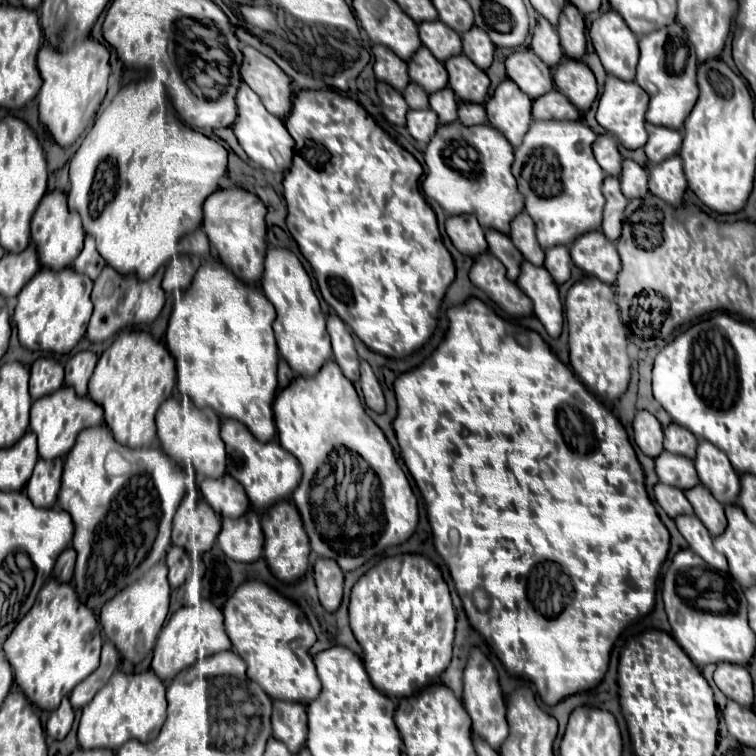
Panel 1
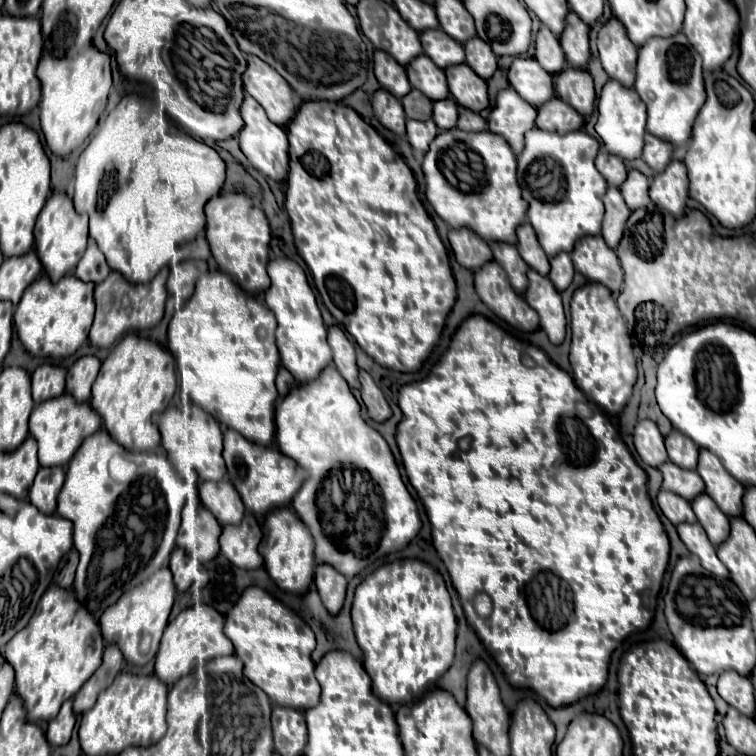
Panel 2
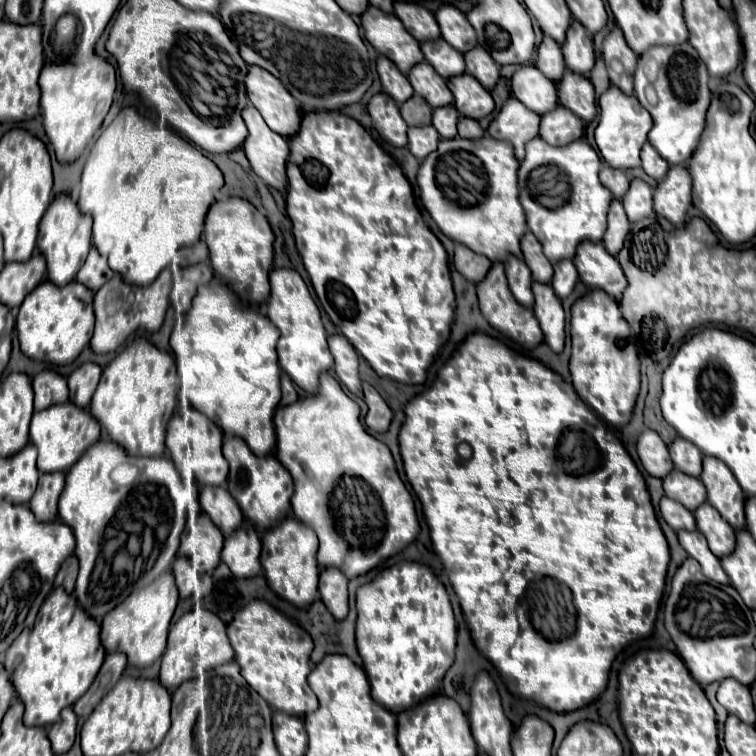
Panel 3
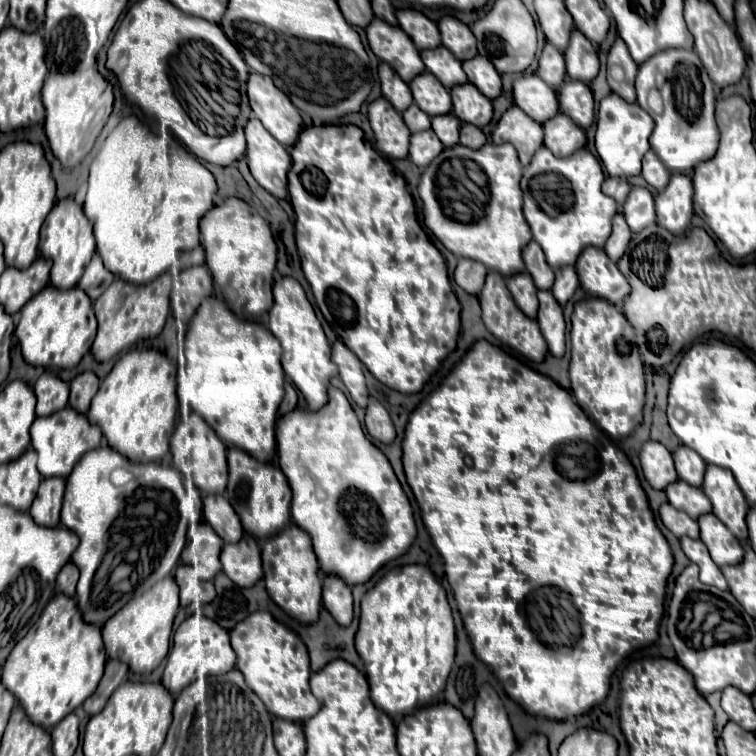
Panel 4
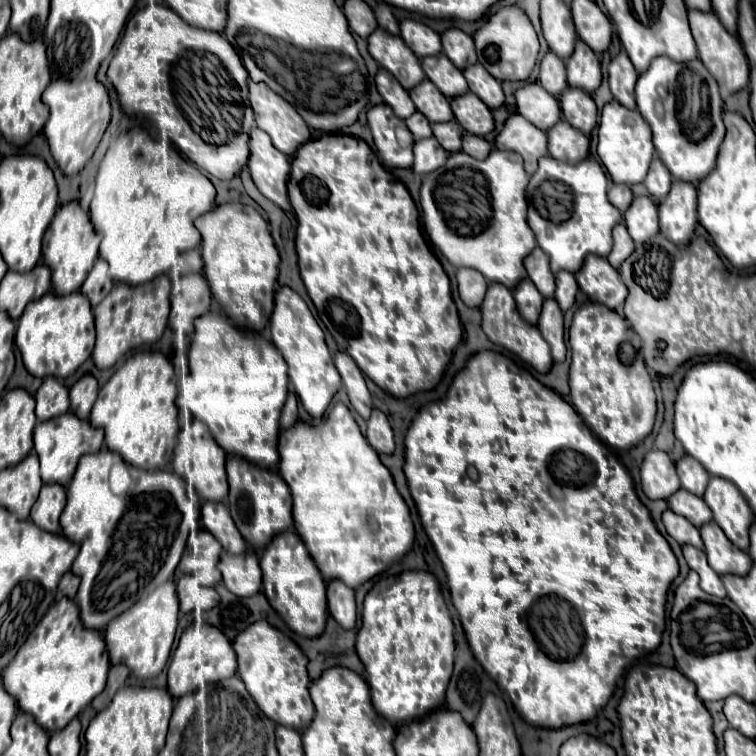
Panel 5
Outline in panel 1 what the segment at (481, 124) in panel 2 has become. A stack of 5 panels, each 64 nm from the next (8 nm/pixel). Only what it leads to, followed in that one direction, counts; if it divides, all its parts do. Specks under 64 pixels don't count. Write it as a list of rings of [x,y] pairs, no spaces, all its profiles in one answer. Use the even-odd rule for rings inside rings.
[[[460,102],[458,120],[462,124],[484,124],[486,122],[484,106],[476,104],[476,102]]]

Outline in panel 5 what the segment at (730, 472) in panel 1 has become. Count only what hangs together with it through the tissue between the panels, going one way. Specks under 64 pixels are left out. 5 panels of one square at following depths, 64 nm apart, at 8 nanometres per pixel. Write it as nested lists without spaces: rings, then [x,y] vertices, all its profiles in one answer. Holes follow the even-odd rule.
[[[710,476],[704,502],[710,506],[714,522],[724,530],[732,544],[736,544],[740,550],[748,550],[748,528],[754,514],[744,496],[736,492],[736,486],[722,476]]]

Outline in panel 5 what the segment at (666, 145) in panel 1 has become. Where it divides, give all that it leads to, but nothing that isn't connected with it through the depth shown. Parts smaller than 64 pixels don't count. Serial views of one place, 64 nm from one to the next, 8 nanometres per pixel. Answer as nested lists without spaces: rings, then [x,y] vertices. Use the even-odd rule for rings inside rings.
[[[654,158],[650,162],[650,168],[648,168],[648,174],[644,178],[644,184],[648,188],[648,192],[652,196],[656,196],[658,200],[662,200],[666,194],[668,194],[668,188],[670,188],[670,182],[672,182],[672,174],[668,172],[668,168],[664,168],[664,164]]]

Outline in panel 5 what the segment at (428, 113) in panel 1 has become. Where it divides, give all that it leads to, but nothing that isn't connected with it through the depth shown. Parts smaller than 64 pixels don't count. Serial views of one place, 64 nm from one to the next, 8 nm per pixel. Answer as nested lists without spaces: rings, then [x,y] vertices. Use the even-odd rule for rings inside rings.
[[[434,136],[414,140],[412,168],[418,174],[428,174],[428,172],[432,172],[432,168],[438,168],[440,164],[444,164],[444,156],[448,156],[448,152],[438,144],[438,140]]]

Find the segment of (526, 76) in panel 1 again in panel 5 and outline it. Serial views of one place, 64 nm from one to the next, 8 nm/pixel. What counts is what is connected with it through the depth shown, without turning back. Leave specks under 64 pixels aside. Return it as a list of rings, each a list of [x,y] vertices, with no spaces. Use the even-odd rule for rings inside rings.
[[[526,80],[516,92],[516,110],[536,124],[540,130],[548,130],[556,120],[562,118],[560,104],[556,96],[552,96],[548,90],[542,88],[540,82],[530,82]]]

